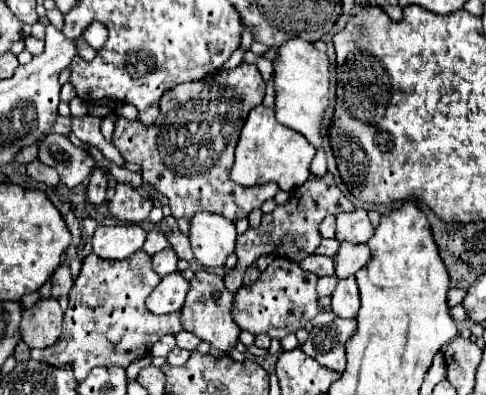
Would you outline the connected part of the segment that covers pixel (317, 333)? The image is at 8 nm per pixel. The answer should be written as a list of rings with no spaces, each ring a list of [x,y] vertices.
[[[334,319],[310,329],[308,341],[300,347],[320,365],[342,373],[346,369],[346,341],[356,333],[356,319]]]

